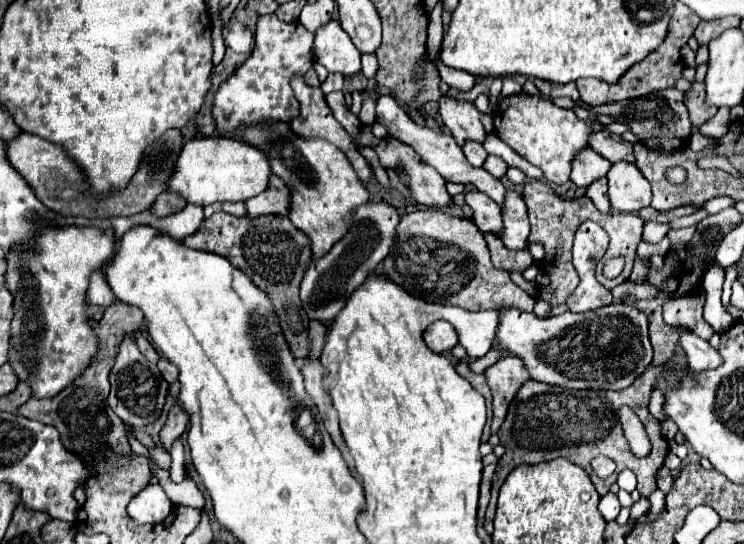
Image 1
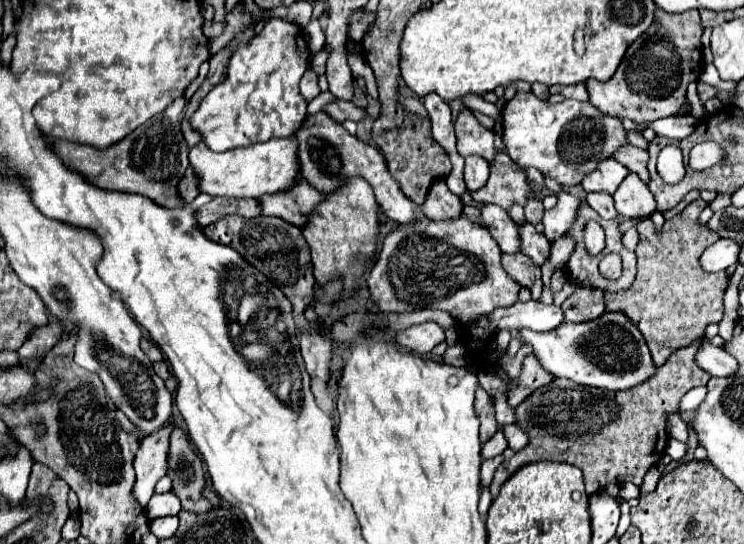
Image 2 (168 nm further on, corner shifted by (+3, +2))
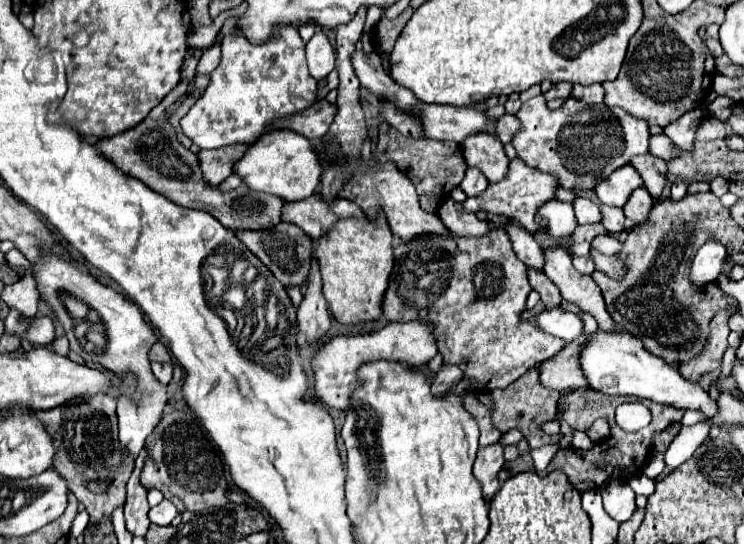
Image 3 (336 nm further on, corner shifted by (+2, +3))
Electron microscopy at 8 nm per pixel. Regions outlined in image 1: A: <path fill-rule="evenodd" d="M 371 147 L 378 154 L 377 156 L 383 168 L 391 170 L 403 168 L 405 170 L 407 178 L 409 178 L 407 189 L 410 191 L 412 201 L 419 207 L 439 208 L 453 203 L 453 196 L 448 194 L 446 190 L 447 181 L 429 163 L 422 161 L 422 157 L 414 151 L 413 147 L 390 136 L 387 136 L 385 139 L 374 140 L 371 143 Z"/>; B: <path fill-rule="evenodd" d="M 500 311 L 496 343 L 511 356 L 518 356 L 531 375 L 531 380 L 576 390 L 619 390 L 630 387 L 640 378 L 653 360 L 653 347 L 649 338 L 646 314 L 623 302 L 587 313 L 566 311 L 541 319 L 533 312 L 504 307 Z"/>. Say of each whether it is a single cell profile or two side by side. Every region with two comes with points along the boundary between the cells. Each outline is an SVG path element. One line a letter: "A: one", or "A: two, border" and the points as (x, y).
A: one
B: one

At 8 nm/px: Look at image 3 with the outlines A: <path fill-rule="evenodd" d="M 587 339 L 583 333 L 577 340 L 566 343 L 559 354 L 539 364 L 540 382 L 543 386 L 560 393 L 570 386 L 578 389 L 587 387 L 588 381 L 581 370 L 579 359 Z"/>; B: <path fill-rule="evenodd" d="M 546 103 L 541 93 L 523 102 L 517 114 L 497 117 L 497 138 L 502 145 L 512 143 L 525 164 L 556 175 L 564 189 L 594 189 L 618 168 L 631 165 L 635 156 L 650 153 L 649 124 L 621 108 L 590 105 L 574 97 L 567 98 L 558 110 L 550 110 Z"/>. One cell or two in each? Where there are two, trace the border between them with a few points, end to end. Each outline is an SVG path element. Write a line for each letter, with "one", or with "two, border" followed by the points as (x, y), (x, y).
A: one
B: two, border (516, 115), (520, 122), (520, 128), (511, 140), (512, 142)

